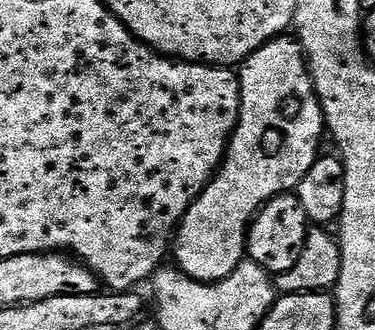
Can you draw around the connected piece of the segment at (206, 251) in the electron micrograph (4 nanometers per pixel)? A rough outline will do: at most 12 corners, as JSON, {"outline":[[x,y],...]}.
{"outline":[[299,42],[239,68],[228,149],[174,235],[199,283],[246,258],[248,229],[322,154]]}

